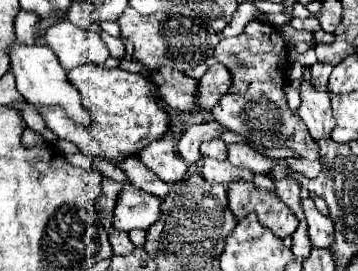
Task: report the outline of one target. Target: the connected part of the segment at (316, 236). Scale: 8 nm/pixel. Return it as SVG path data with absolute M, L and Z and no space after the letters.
M300 200L302 210L306 214L306 222L308 222L308 236L312 240L314 248L330 248L332 240L334 240L334 222L330 220L330 216L322 214L314 200Z

